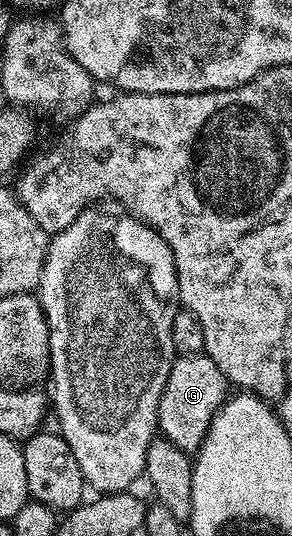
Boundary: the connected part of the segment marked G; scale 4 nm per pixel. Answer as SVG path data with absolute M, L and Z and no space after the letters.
M206 354L174 357L171 376L167 376L167 388L163 388L163 400L159 400L157 428L160 437L175 444L175 448L184 454L196 455L205 443L213 418L225 403L230 390L230 383L226 382L223 372L219 372L215 360Z

